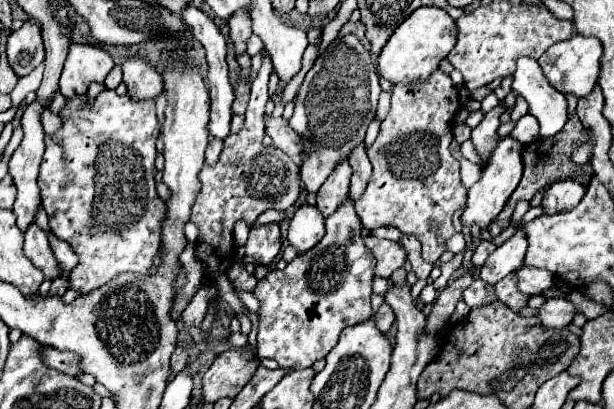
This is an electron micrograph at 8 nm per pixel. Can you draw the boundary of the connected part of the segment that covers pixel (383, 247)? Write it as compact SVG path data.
M367 236L363 242L377 262L375 264L375 276L389 278L397 268L401 268L405 264L407 252L397 242L381 240L381 238L375 238L375 236Z

